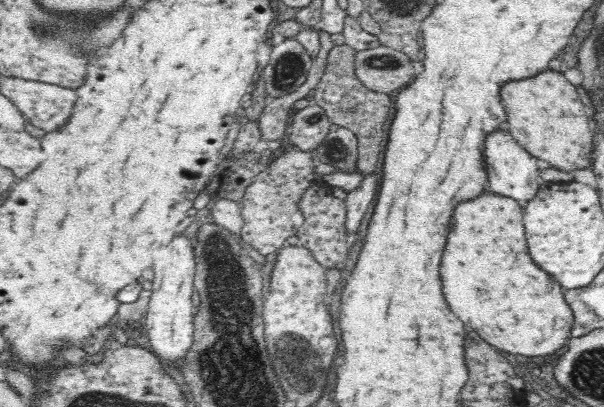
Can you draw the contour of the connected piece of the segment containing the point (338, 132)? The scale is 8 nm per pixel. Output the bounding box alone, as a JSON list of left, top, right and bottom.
[316,123,358,172]

